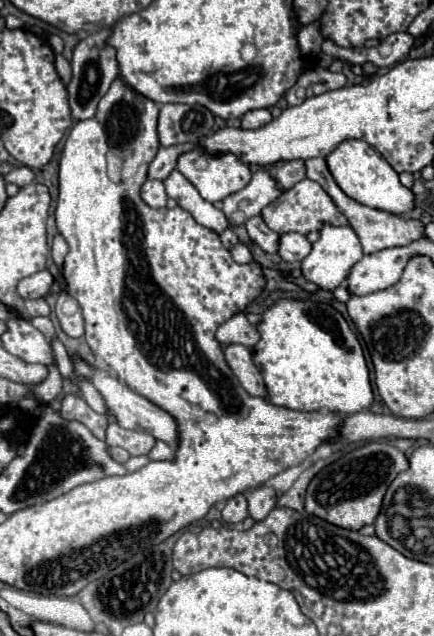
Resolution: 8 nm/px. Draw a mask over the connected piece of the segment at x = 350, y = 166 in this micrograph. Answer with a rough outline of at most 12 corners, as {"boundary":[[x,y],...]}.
{"boundary":[[343,141],[327,165],[357,203],[411,213],[413,191],[377,149]]}

